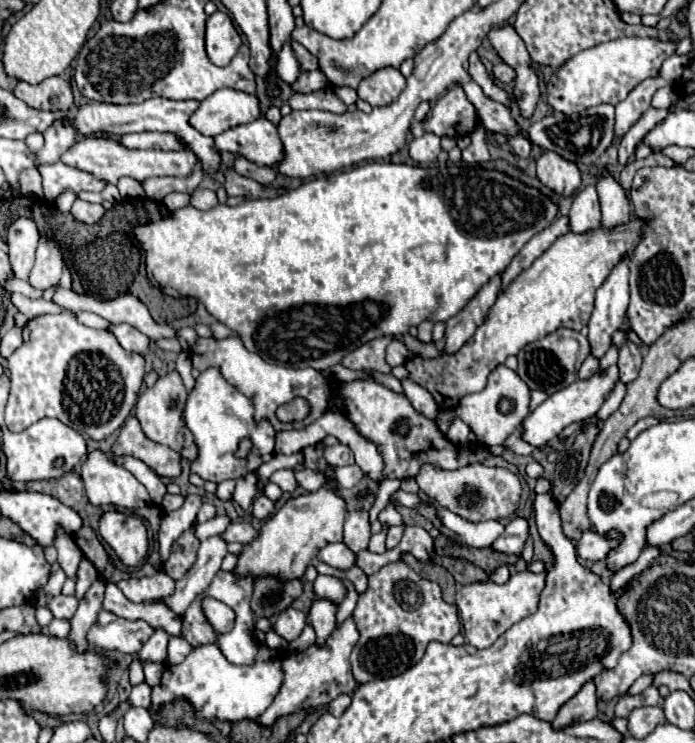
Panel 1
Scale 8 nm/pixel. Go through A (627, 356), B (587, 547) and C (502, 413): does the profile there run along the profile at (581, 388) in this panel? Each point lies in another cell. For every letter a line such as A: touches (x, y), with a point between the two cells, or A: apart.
A: touches (618, 370)
B: apart
C: touches (522, 421)

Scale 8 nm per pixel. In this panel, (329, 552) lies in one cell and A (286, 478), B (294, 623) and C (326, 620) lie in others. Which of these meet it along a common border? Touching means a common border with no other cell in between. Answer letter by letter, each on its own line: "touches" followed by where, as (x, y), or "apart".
A: apart
B: apart
C: apart

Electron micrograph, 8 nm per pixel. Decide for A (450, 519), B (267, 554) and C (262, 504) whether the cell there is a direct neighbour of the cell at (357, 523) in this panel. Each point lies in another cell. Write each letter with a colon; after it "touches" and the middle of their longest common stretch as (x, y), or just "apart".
A: apart
B: touches (343, 527)
C: apart

